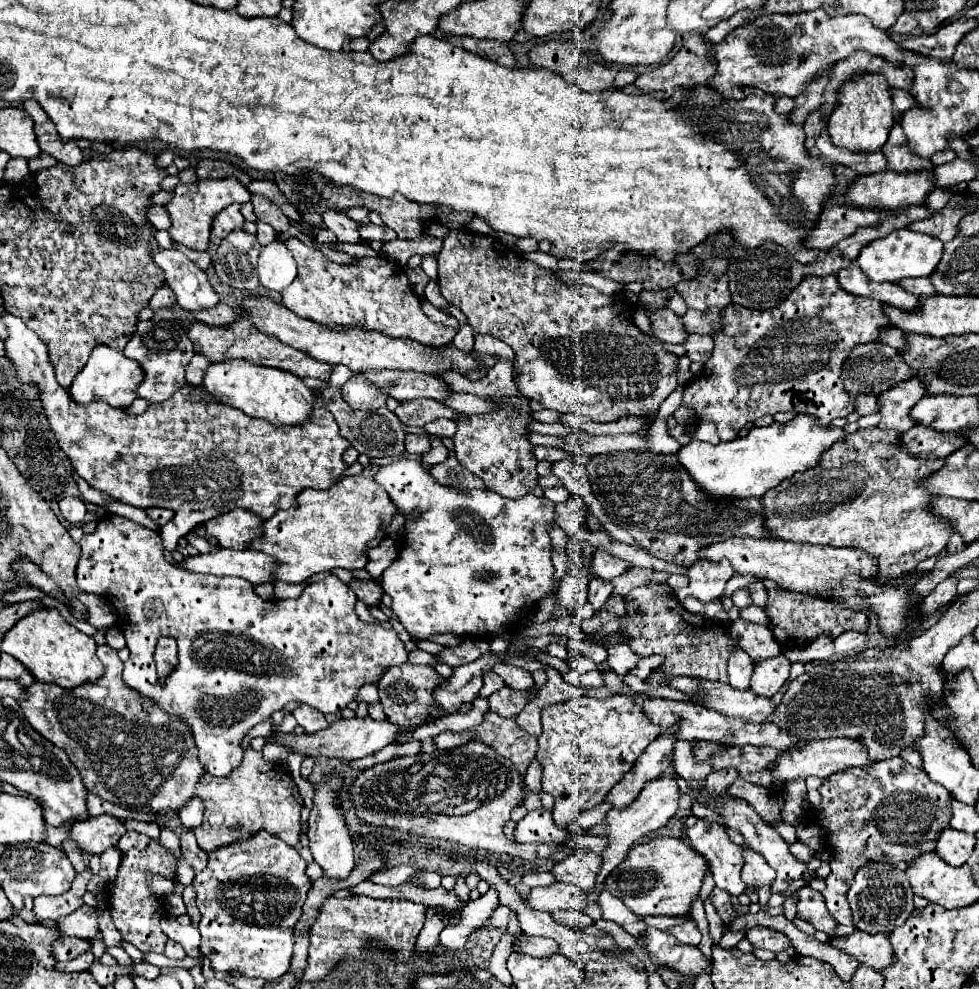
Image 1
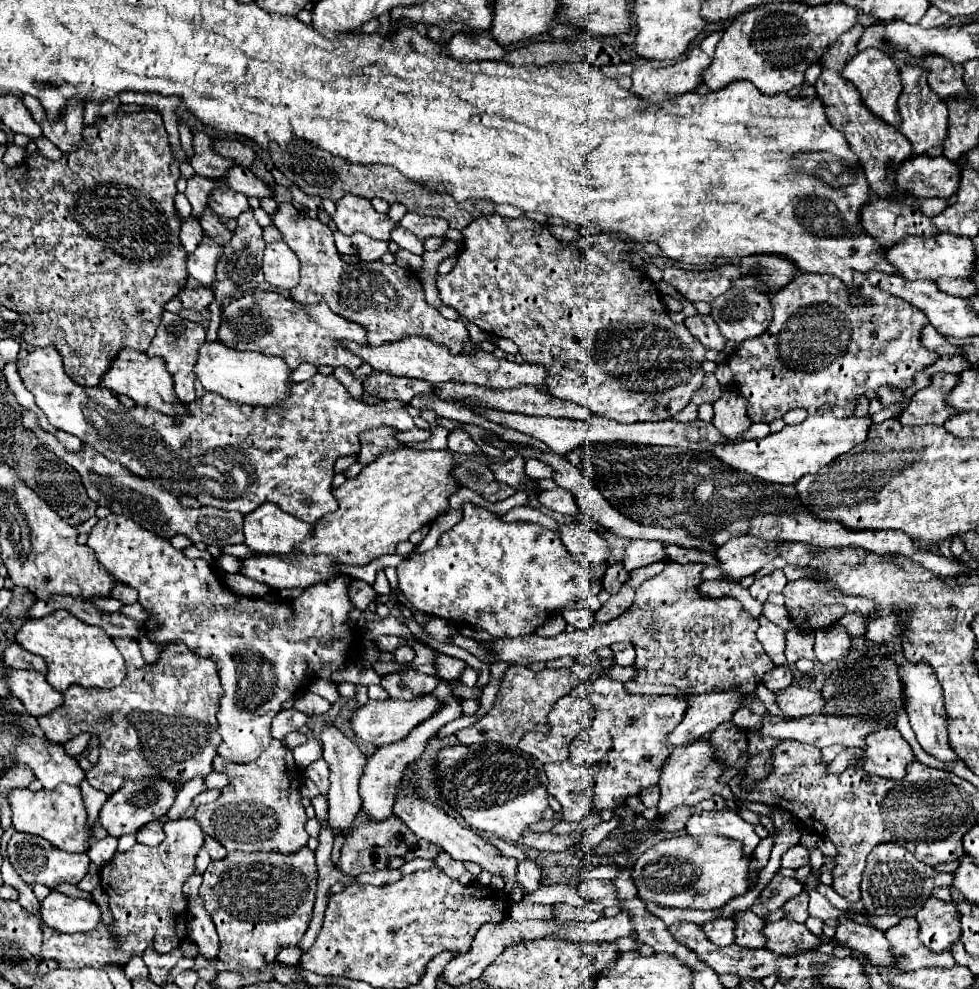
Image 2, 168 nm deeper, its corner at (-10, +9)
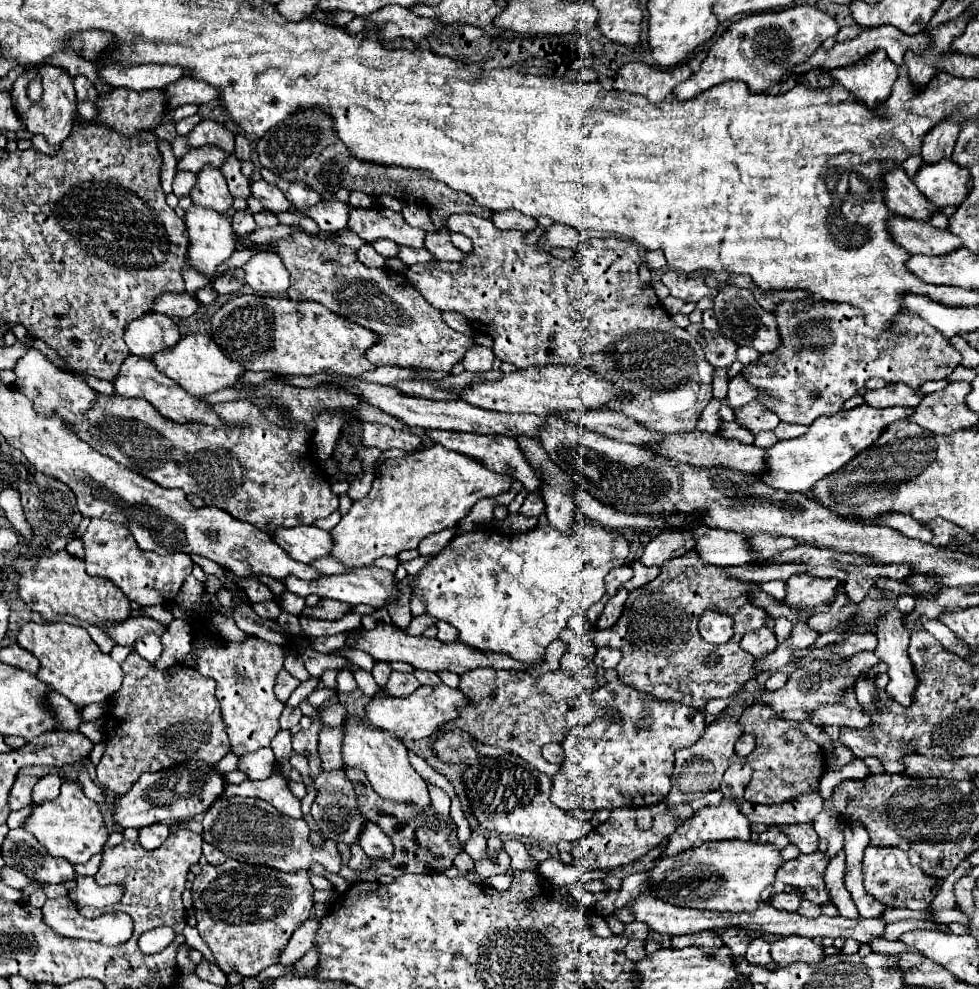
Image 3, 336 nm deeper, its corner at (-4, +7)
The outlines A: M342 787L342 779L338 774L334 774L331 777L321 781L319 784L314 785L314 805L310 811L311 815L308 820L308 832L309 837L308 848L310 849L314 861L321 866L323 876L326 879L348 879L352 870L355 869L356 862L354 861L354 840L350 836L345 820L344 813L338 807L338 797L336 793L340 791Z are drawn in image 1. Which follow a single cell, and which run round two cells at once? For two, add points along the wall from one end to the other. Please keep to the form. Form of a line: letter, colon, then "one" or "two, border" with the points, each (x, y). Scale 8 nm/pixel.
A: one

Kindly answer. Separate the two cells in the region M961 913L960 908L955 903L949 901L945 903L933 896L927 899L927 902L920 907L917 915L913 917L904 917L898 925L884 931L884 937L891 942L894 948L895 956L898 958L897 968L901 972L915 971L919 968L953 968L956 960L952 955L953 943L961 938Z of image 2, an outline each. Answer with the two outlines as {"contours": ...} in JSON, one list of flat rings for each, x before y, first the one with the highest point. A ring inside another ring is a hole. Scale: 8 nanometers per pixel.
{"contours":[[[933,896,927,899,927,902,920,907,917,915,915,915,919,923,919,939,929,950,934,952,949,951,952,949,953,943,961,938,961,913,960,908,955,903,949,901,945,903]],[[915,916,904,917,898,925,884,931,884,937,891,942,895,956,898,958,897,968,901,972,915,971,919,968,953,968,956,960,952,951,934,952,919,939,919,923]]]}

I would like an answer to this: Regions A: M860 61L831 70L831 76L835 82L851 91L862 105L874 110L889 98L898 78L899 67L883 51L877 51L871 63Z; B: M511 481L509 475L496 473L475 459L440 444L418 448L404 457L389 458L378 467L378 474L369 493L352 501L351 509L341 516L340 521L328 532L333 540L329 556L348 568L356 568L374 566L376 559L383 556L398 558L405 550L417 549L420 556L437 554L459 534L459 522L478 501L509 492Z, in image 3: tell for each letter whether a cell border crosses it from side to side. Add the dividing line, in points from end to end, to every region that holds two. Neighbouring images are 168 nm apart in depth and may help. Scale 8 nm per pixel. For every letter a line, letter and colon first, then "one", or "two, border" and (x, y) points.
A: one
B: two, border (457, 526), (448, 526), (433, 532), (417, 548)

